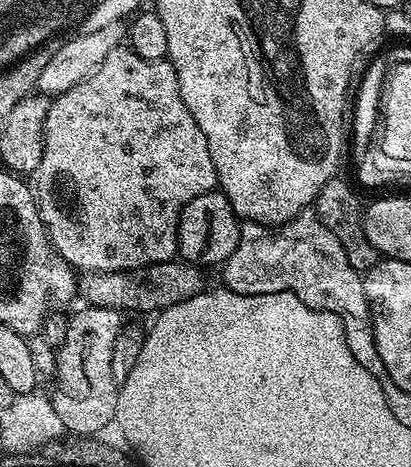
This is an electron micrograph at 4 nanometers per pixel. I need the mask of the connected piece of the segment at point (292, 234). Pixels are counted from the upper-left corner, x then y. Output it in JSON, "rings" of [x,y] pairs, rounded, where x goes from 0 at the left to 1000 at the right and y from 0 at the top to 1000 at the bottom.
{"rings":[[[754,445],[681,490],[630,475],[586,475],[586,512],[562,548],[535,572],[545,619],[584,630],[657,630],[710,621],[727,642],[769,664],[793,664],[839,683],[854,702],[854,739],[873,779],[893,797],[929,799],[922,754],[908,745],[908,687],[898,675],[888,597],[844,559],[844,540],[815,497],[796,488]]]}

